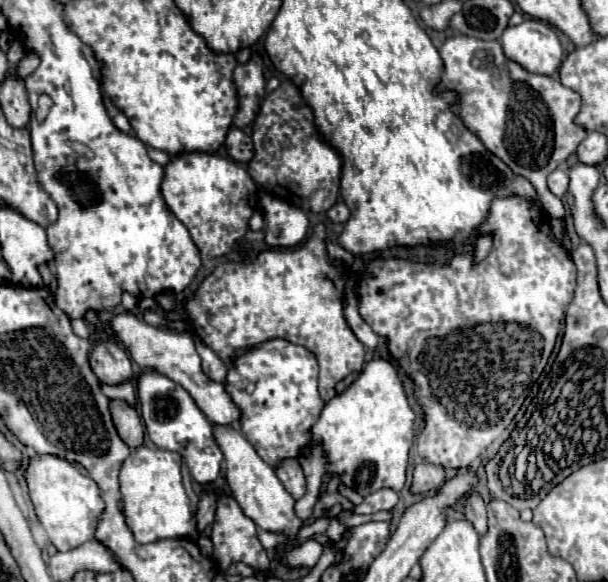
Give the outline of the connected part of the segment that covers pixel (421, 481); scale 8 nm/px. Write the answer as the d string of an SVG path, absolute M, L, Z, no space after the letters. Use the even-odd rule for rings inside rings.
M418 464L414 468L414 482L412 492L428 492L432 488L438 488L446 480L444 468L436 464Z

